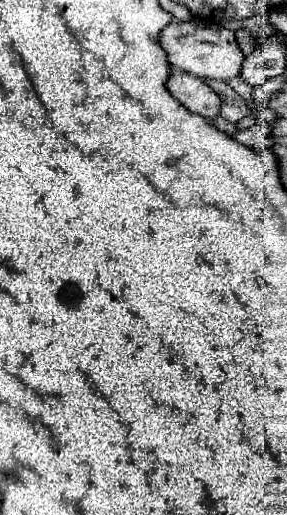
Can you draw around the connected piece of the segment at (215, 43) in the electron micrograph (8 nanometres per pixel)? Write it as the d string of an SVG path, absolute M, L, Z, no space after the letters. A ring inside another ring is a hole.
M189 19L187 23L171 23L165 27L161 33L161 45L167 51L173 69L181 69L201 79L229 81L239 77L243 65L243 51L235 39L235 33L221 25L203 23L199 19Z

